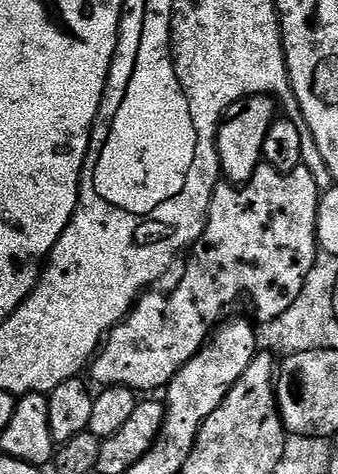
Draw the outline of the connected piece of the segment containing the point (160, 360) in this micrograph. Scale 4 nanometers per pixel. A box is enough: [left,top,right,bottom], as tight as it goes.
[89,165,321,393]

